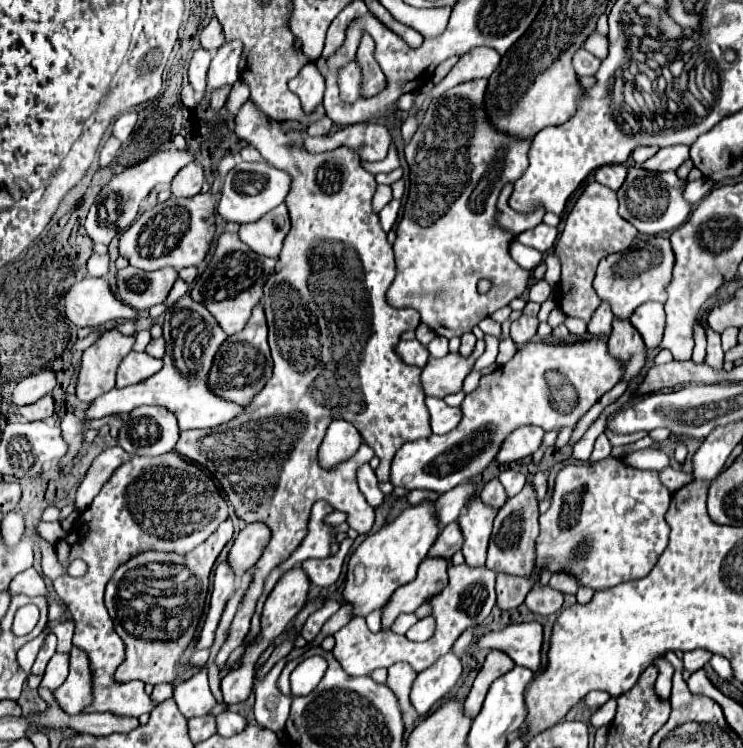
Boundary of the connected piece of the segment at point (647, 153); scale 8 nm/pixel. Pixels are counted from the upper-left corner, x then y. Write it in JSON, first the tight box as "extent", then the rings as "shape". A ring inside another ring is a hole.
{"extent":[632,146,659,165],"shape":[[[656,146],[638,147],[632,151],[632,159],[634,159],[638,165],[642,165],[646,159],[650,159],[658,150],[659,148]]]}

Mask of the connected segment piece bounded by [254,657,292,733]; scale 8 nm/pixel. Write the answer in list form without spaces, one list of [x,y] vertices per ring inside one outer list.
[[[286,657],[280,659],[270,673],[266,673],[262,679],[254,681],[254,695],[256,695],[256,705],[254,705],[254,717],[258,721],[260,727],[270,729],[270,731],[282,731],[288,719],[288,711],[290,711],[290,697],[282,695],[276,689],[276,679],[280,675],[280,671],[286,665]]]

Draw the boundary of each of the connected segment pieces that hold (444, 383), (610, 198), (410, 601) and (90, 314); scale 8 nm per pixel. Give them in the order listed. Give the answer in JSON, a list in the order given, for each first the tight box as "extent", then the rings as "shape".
[{"extent":[422,340,484,397],"shape":[[[484,340],[476,341],[474,351],[468,357],[460,353],[448,353],[442,359],[430,357],[422,369],[422,387],[424,393],[434,397],[446,397],[462,389],[462,381],[472,371],[474,361],[484,353]]]},{"extent":[554,181,638,321],"shape":[[[590,181],[586,189],[582,191],[582,195],[578,197],[570,215],[566,217],[566,227],[554,247],[554,251],[562,259],[562,279],[558,287],[558,297],[560,297],[558,303],[566,315],[590,321],[588,317],[592,317],[592,313],[600,305],[600,299],[596,297],[592,289],[596,265],[600,263],[600,259],[616,251],[628,249],[636,235],[638,231],[618,215],[616,193],[600,185],[598,181]]]},{"extent":[382,557,448,631],"shape":[[[426,557],[418,567],[416,579],[392,593],[382,607],[382,631],[388,631],[394,619],[402,613],[414,613],[422,603],[430,601],[448,585],[448,561],[440,557]]]},{"extent":[64,277,136,327],"shape":[[[86,277],[64,297],[66,317],[78,327],[100,327],[114,319],[136,319],[136,311],[118,301],[104,277]]]}]

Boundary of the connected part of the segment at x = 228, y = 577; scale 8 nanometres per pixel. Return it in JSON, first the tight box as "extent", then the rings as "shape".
{"extent":[196,563,234,649],"shape":[[[220,563],[216,573],[214,573],[214,587],[212,587],[212,597],[210,597],[210,607],[206,621],[202,625],[200,637],[196,641],[196,649],[208,649],[214,641],[214,631],[218,627],[220,615],[224,611],[226,599],[234,591],[234,571],[228,567],[228,563]]]}

